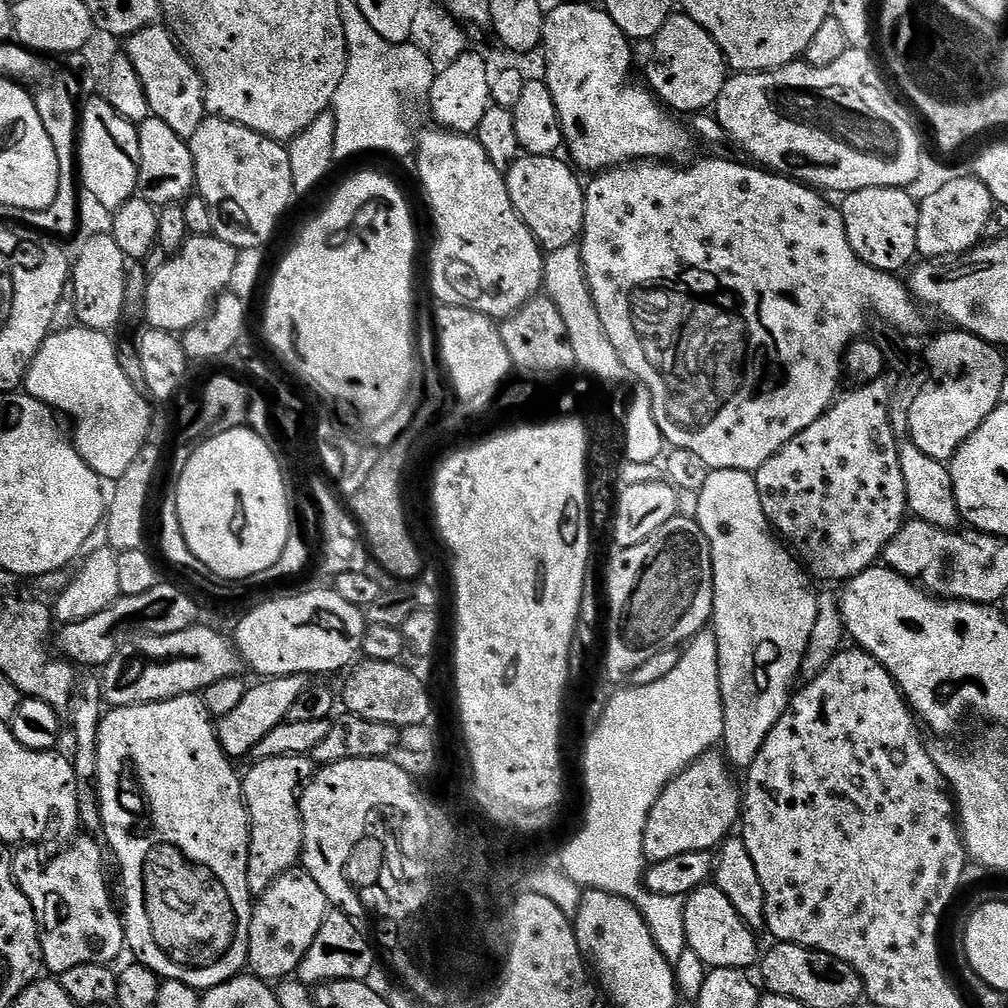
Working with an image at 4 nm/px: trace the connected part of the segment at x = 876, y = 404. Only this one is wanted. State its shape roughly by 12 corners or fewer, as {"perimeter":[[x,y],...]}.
{"perimeter":[[890,388],[841,395],[754,473],[817,581],[906,523]]}

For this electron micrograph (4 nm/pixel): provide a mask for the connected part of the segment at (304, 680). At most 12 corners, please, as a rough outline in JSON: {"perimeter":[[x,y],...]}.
{"perimeter":[[307,675],[252,684],[216,724],[233,761],[247,757],[290,714]]}

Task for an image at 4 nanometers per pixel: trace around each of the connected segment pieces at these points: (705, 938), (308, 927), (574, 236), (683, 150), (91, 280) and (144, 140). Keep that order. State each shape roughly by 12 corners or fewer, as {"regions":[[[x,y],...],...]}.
{"regions":[[[715,883],[683,901],[691,955],[751,969],[757,933]],[[303,870],[283,872],[252,906],[251,975],[299,969],[329,910]],[[522,154],[510,202],[545,253],[584,231],[585,185],[559,155]],[[603,7],[544,17],[564,148],[599,174],[684,162],[694,136],[628,88],[633,45]],[[111,234],[74,256],[76,320],[111,333],[124,316],[129,261]],[[155,118],[138,125],[142,199],[163,206],[193,195],[188,141]]]}

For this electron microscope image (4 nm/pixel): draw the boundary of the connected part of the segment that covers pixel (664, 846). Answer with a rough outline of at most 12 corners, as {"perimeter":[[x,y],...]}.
{"perimeter":[[709,750],[662,790],[642,856],[712,852],[742,816],[730,765]]}

